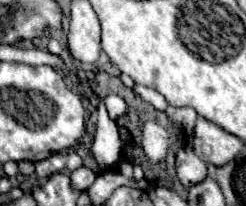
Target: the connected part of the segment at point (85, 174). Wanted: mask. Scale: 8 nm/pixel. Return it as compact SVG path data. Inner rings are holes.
M82 166L82 168L74 170L74 172L70 174L70 178L72 178L72 186L74 186L74 188L78 188L78 190L88 190L88 186L96 180L96 172L90 170L88 166Z

